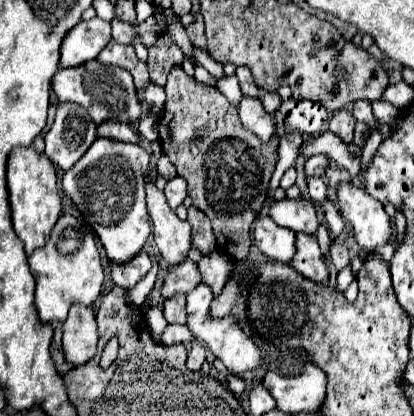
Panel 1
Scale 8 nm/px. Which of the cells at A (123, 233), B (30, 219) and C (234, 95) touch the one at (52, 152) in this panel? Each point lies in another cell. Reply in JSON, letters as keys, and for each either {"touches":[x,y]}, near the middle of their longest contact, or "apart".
{"A":{"touches":[81,156]},"B":{"touches":[51,161]},"C":"apart"}

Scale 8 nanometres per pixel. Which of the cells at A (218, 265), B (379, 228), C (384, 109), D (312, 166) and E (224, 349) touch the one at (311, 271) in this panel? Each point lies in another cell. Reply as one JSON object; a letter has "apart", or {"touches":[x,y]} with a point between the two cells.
{"A":"apart","B":"apart","C":"apart","D":"apart","E":"apart"}

